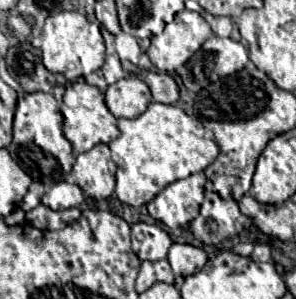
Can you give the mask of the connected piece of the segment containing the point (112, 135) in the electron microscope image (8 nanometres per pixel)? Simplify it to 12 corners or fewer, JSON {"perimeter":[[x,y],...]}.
{"perimeter":[[67,86],[63,134],[75,156],[119,136],[103,94]]}

